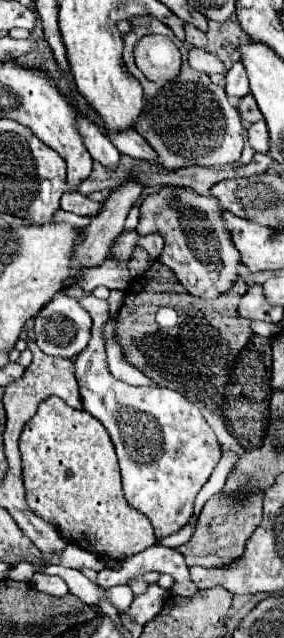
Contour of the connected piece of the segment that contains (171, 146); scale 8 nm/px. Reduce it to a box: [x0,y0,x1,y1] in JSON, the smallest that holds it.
[122,16,244,170]

